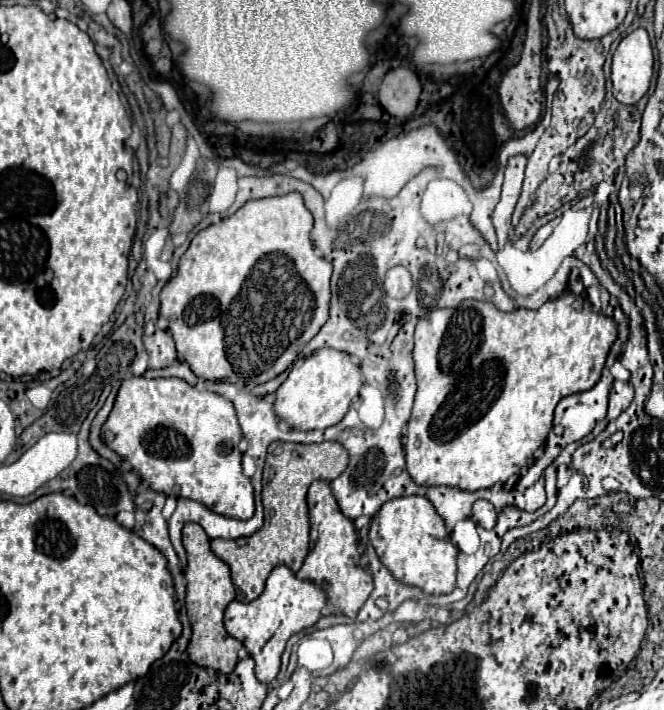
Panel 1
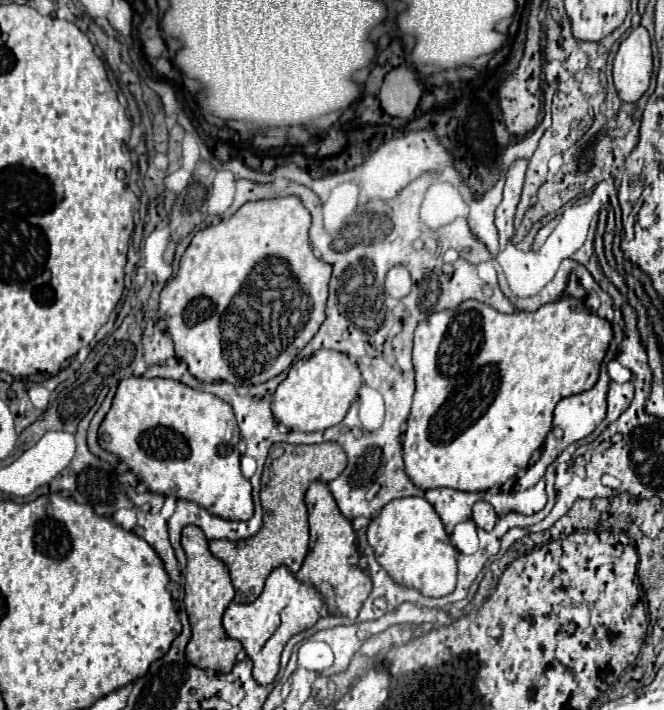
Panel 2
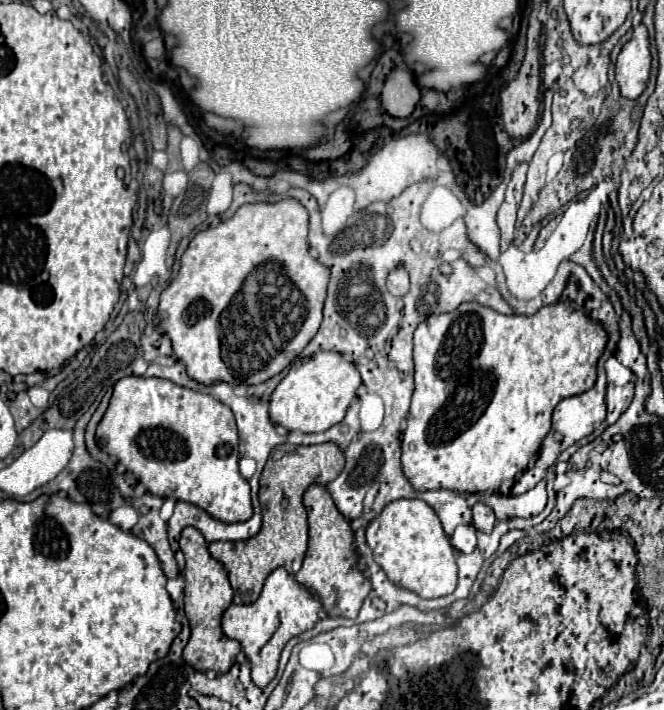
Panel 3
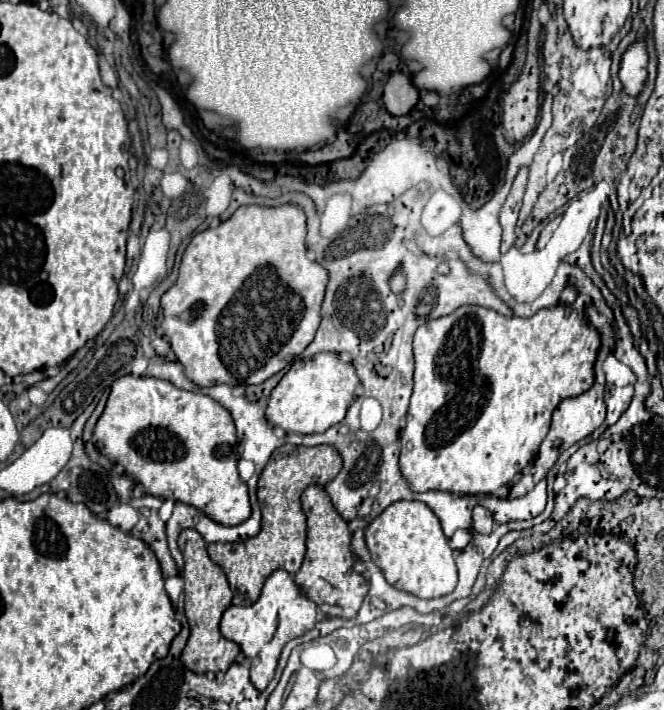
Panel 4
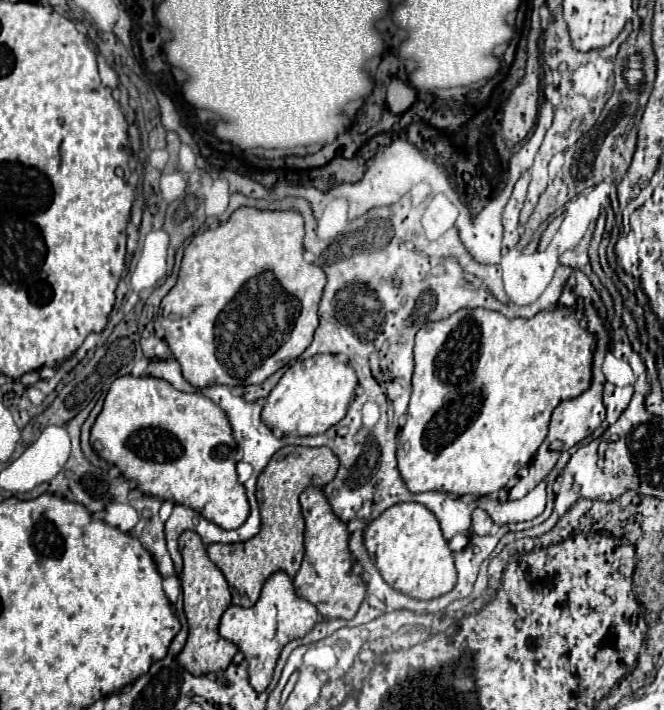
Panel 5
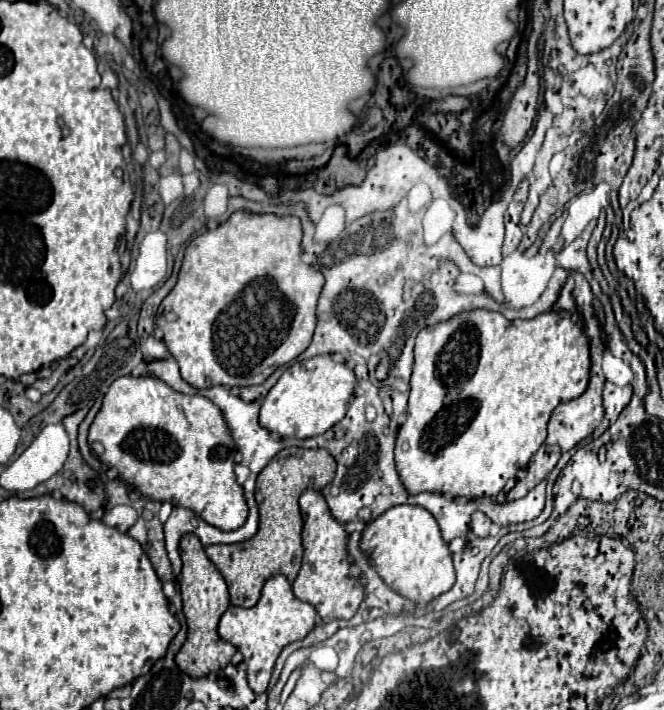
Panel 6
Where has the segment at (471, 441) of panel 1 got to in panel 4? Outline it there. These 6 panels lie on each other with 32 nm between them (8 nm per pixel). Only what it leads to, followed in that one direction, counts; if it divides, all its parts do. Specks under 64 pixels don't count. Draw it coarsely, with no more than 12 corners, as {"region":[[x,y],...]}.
{"region":[[574,306],[414,336],[412,492],[492,494],[594,384]]}

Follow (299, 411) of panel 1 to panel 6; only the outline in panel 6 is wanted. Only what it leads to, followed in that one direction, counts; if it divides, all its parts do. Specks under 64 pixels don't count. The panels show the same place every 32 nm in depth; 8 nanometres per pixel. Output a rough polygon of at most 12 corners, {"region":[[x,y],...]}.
{"region":[[330,356],[290,364],[258,422],[280,438],[338,424],[356,376]]}

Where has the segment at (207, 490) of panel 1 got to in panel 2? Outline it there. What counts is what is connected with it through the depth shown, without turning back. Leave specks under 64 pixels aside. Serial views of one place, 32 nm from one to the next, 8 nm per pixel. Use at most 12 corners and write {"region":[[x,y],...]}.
{"region":[[118,382],[98,430],[150,492],[250,520],[230,404]]}

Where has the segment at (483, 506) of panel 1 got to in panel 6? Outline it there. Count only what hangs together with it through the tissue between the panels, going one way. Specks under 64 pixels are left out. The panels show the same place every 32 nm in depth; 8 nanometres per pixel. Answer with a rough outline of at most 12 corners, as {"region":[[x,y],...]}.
{"region":[[482,512],[472,514],[470,530],[478,538],[486,538],[490,520]]}

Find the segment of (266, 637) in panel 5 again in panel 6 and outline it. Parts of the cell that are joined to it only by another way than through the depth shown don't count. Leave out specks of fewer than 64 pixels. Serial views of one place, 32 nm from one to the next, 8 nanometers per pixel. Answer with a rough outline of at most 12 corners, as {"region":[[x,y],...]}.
{"region":[[284,576],[256,606],[228,606],[218,636],[240,650],[254,694],[278,654],[316,626]]}

